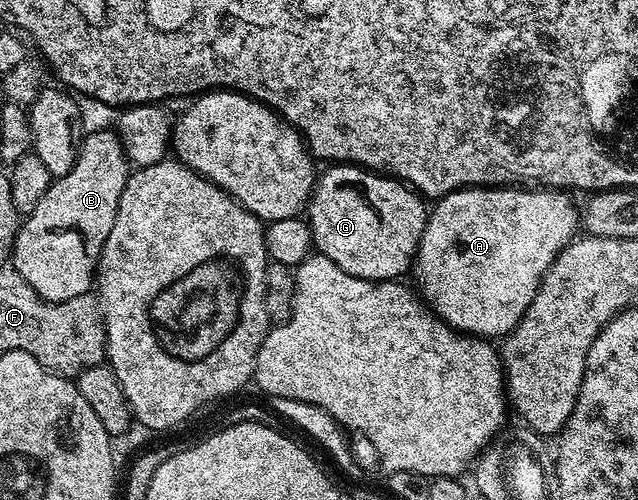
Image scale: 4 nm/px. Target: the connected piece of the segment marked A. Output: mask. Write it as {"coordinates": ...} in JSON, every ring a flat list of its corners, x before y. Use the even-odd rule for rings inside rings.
{"coordinates":[[504,185,502,187,464,187,461,191,451,191,449,194,442,196,438,200,436,207,430,208,427,216,427,224,423,230,423,235,419,239,419,248,415,254,413,264,413,276,419,282,417,286,418,294,424,303,443,320,454,329,464,335,473,335,480,339,488,341,498,340,500,337,506,337,512,329,514,329,521,321,521,317,525,313,525,309,529,309,529,305,535,296,535,290,539,288,539,281,543,274,551,268,552,261,557,258,563,248,576,238,577,232,581,227,581,211,575,203,570,199,568,192,563,189,528,189,523,185]]}

